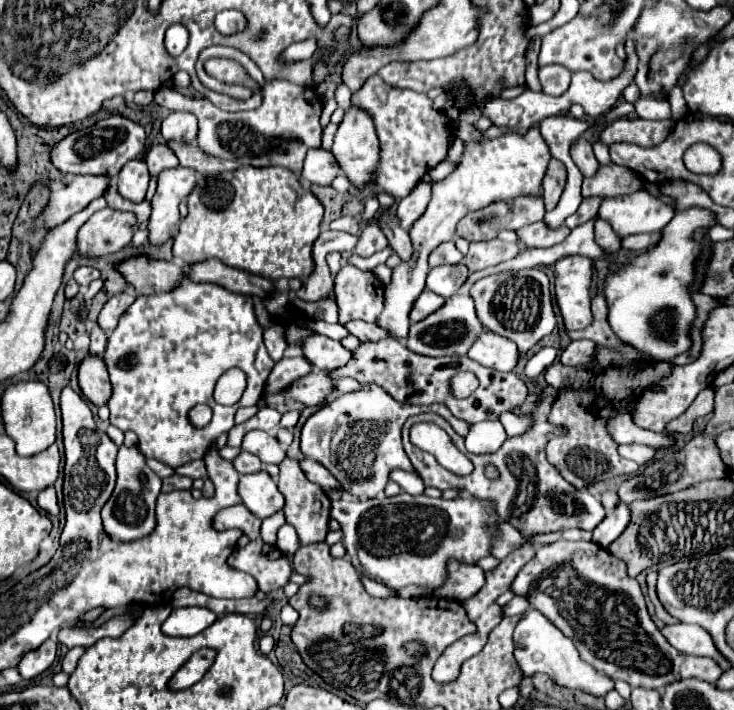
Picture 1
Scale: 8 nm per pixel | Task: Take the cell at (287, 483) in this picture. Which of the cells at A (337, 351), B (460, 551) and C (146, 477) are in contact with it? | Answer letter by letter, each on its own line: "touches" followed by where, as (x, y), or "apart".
A: apart
B: touches (330, 510)
C: apart

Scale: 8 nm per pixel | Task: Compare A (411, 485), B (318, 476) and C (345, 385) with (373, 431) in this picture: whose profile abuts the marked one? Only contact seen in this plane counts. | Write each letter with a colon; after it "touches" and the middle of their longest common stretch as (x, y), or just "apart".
A: touches (396, 469)
B: touches (326, 468)
C: touches (350, 391)

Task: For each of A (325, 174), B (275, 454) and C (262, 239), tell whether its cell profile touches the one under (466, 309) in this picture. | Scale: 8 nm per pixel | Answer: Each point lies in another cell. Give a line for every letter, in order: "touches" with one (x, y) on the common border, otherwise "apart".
A: apart
B: apart
C: apart

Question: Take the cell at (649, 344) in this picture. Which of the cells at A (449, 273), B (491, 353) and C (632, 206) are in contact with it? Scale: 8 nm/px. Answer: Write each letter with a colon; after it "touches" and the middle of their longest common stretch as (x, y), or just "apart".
A: apart
B: apart
C: touches (669, 221)

